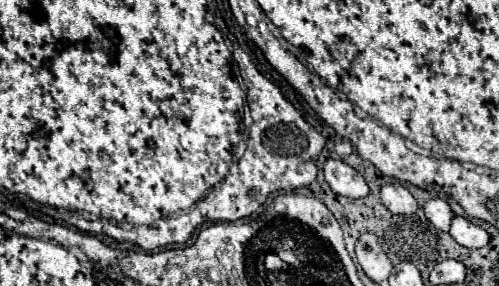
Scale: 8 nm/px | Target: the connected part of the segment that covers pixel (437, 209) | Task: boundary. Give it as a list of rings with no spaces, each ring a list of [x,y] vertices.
[[[436,197],[436,199],[430,199],[426,205],[424,205],[424,213],[426,213],[426,219],[440,231],[448,231],[450,229],[450,221],[452,221],[452,211],[450,211],[450,205],[448,201]]]

